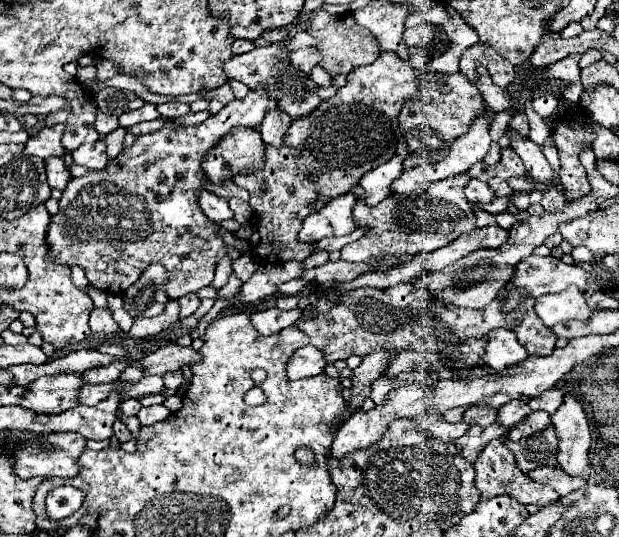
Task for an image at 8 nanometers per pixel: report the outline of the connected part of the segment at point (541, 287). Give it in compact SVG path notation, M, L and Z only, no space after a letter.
M529 255L527 259L523 259L523 263L519 263L515 267L515 279L511 279L511 287L503 287L503 311L511 311L513 307L517 307L525 297L541 297L545 293L559 293L563 289L567 289L569 285L577 285L581 291L585 291L587 283L601 283L601 277L597 271L585 271L583 267L575 267L575 265L565 265L563 261L553 261L553 257L535 257Z

